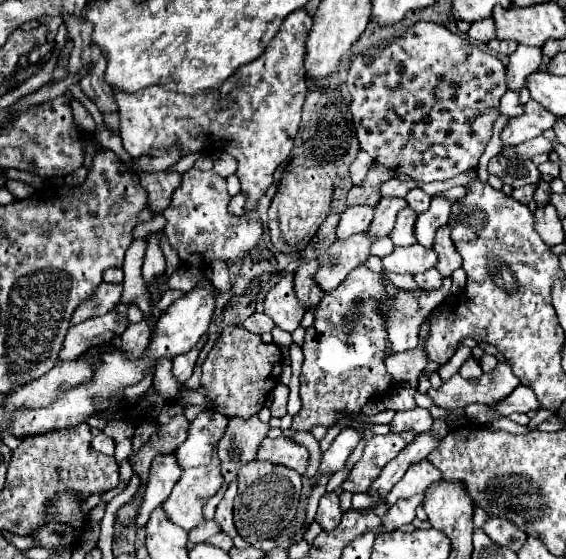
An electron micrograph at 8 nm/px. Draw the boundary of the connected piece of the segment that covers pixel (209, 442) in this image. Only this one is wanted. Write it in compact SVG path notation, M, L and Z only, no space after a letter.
M201 412L189 426L189 436L183 442L183 446L175 452L177 464L181 466L183 474L179 478L179 482L175 484L171 496L167 498L167 502L163 504L163 510L167 514L167 518L181 526L185 532L191 532L193 528L197 528L199 524L205 522L201 508L203 504L217 494L217 490L223 486L223 478L221 478L221 470L219 470L219 458L217 458L217 442L221 440L225 426L227 426L229 418L225 418L223 414L217 412Z

